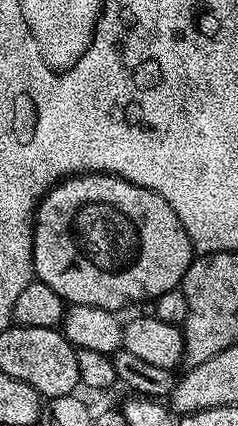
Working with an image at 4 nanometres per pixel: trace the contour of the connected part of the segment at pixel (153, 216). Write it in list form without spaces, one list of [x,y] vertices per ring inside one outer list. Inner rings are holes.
[[[81,172],[78,176],[69,176],[68,179],[55,184],[36,205],[32,222],[32,271],[35,279],[50,286],[50,290],[54,290],[54,294],[61,296],[68,304],[102,306],[106,310],[116,312],[126,307],[127,304],[140,304],[143,300],[155,301],[156,297],[166,294],[166,290],[174,290],[183,285],[184,275],[188,267],[192,265],[193,259],[194,249],[190,238],[182,222],[178,222],[178,214],[170,210],[170,202],[154,194],[154,190],[146,190],[134,182],[123,180],[120,176],[111,176],[105,172]]]

